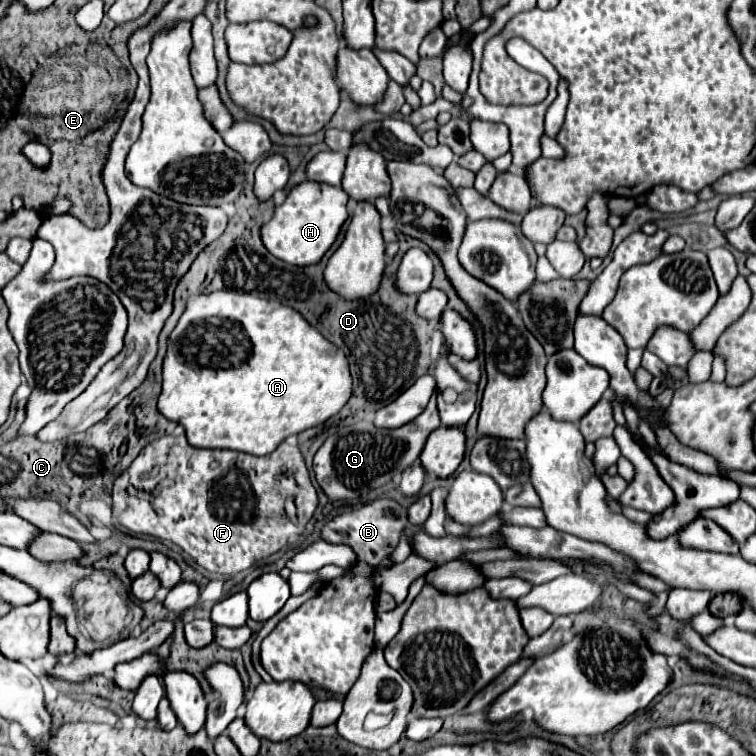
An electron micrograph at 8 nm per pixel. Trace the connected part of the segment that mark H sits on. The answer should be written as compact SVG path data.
M306 180L294 186L288 192L286 200L280 206L276 206L272 220L260 228L266 250L288 264L296 266L318 264L326 250L334 244L344 220L348 218L346 202L348 202L346 192L330 184Z

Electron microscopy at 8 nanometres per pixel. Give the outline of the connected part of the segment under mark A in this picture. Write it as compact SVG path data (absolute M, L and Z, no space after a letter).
M222 290L206 296L194 296L186 304L184 314L180 316L176 328L172 330L168 338L168 352L164 358L164 368L162 368L162 392L158 398L158 410L168 418L186 428L188 442L196 448L228 448L228 450L238 450L238 452L248 452L254 456L268 456L272 454L280 442L284 442L290 434L300 434L302 430L314 428L328 418L336 416L352 396L352 376L350 376L350 364L348 364L348 354L344 354L336 344L326 340L316 328L312 328L300 312L296 312L290 306L284 306L274 300L260 298L258 294L250 294L240 290Z

